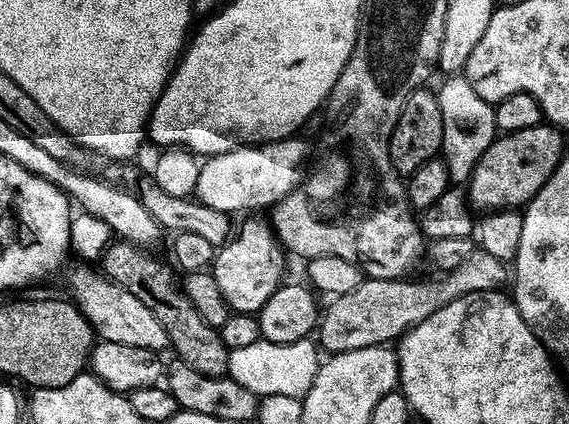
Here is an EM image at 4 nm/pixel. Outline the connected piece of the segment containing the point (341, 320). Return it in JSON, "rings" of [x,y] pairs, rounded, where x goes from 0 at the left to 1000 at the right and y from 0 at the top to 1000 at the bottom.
{"rings":[[[835,592],[815,611],[793,644],[775,646],[772,663],[728,663],[729,658],[661,658],[643,653],[626,686],[585,703],[580,722],[568,726],[555,769],[555,804],[575,835],[603,833],[613,823],[685,814],[698,807],[731,762],[745,762],[752,743],[773,733],[794,705],[824,691],[865,691],[880,684],[882,660],[893,653],[891,627],[879,611],[865,611]]]}

